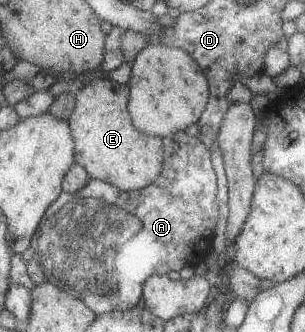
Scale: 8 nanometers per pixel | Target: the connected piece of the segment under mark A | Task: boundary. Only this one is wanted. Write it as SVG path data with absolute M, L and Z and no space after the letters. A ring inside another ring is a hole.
M183 131L166 136L162 140L166 144L164 146L164 171L156 182L140 191L120 191L114 184L91 179L90 183L76 193L74 198L70 202L66 202L60 210L46 212L43 223L40 224L40 229L34 237L33 247L39 264L43 266L44 272L47 274L47 281L58 285L60 289L64 289L64 292L83 300L97 315L137 308L137 304L140 304L140 300L143 299L144 284L147 283L150 276L166 275L166 272L170 271L180 272L186 267L193 268L198 264L203 264L204 260L208 258L210 250L213 249L214 234L216 234L218 218L220 218L220 204L218 204L218 178L216 178L216 170L212 164L210 148L199 137L190 136Z

